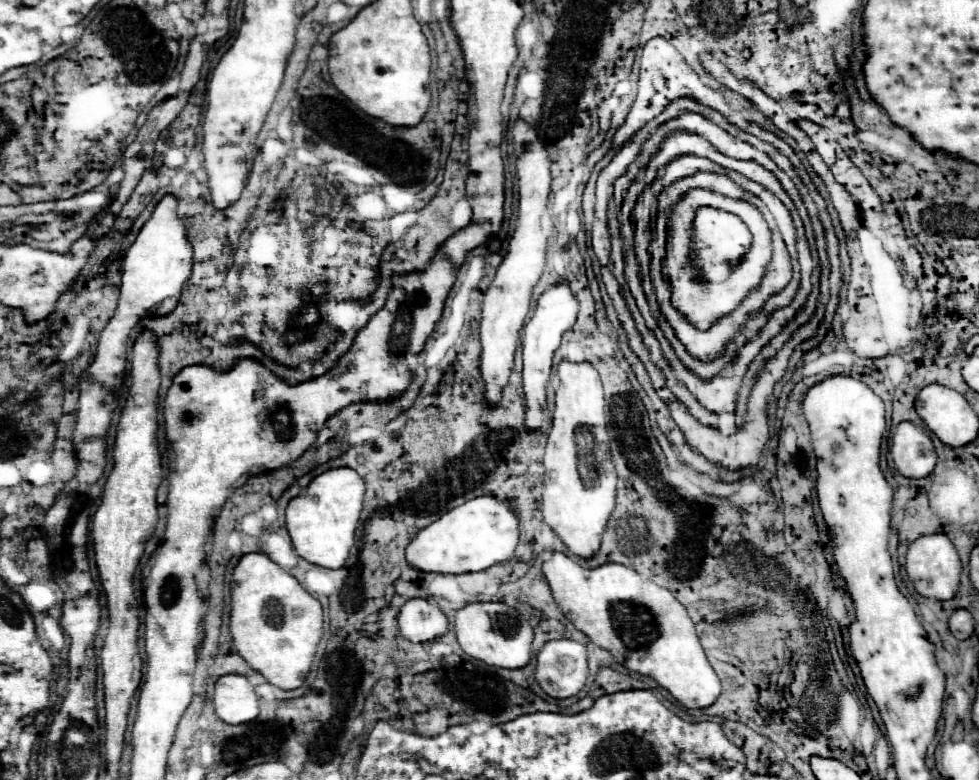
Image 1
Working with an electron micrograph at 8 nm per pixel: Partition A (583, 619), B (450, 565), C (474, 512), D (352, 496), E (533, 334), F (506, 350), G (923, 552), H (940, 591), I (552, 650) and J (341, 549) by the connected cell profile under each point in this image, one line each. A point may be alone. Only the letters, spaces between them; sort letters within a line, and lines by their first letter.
A
B C
D J
E
F
G H
I

